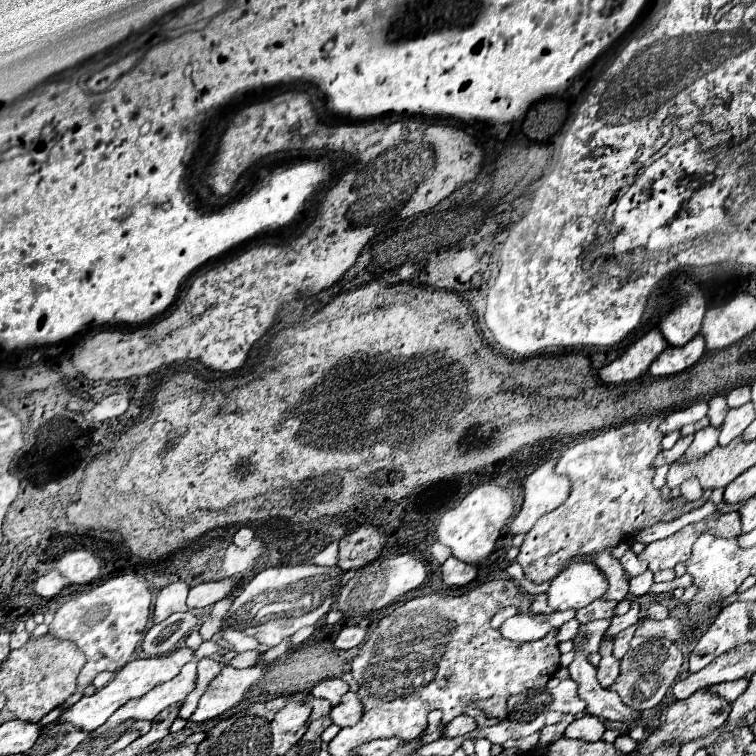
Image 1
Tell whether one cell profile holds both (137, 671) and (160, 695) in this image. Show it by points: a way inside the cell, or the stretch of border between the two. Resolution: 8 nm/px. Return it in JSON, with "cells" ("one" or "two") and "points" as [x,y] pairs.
{"cells":"two","points":[[108,720],[111,714],[114,714],[127,702],[142,698],[147,692],[153,690],[155,686],[164,684],[178,676],[181,668],[194,657]]}

